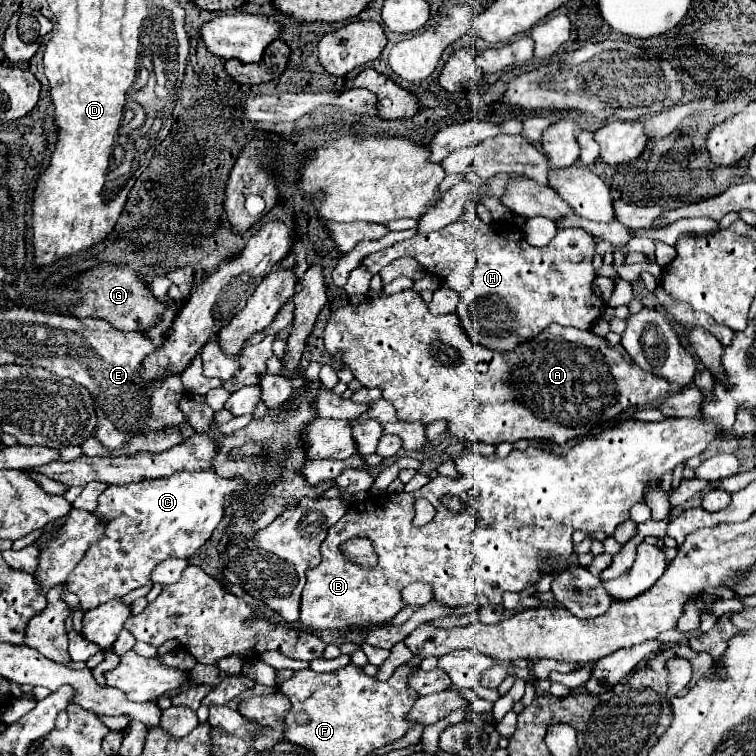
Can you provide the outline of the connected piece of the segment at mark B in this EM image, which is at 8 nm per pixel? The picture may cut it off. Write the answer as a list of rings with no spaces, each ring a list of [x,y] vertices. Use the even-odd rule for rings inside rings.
[[[666,418],[662,422],[642,422],[642,420],[624,420],[622,424],[604,430],[594,438],[586,438],[568,450],[564,456],[552,456],[540,448],[512,450],[506,458],[500,456],[482,456],[478,452],[466,452],[454,460],[460,478],[432,478],[424,488],[406,494],[382,494],[368,496],[364,502],[352,504],[348,512],[328,530],[326,540],[320,546],[322,562],[316,568],[306,572],[306,586],[300,600],[300,620],[306,628],[312,630],[348,630],[358,626],[382,626],[388,624],[400,610],[406,608],[402,598],[402,588],[412,582],[426,582],[432,586],[432,602],[444,606],[490,606],[502,604],[504,592],[522,592],[530,584],[540,582],[546,572],[540,572],[540,552],[552,554],[552,574],[564,570],[572,560],[572,532],[602,530],[606,536],[612,536],[618,524],[630,518],[630,508],[636,502],[644,502],[644,490],[648,482],[660,480],[664,474],[674,472],[676,466],[684,464],[692,456],[698,456],[706,450],[712,440],[712,430],[706,424],[698,424],[690,418]],[[478,488],[476,496],[470,496],[470,490]],[[442,494],[456,494],[464,500],[466,510],[460,514],[448,512],[440,504]],[[424,496],[428,502],[434,502],[436,516],[426,526],[418,528],[412,524],[414,502]],[[350,536],[368,536],[378,550],[378,566],[370,572],[362,570],[348,562],[340,552],[338,544]]]

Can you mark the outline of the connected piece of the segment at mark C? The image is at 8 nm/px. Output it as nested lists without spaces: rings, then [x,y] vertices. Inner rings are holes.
[[[214,470],[204,472],[176,472],[168,478],[156,478],[156,480],[140,480],[136,484],[114,484],[108,486],[100,498],[96,514],[108,522],[104,538],[88,548],[82,562],[70,572],[68,576],[68,588],[80,598],[80,606],[84,612],[116,598],[124,596],[134,588],[140,588],[144,584],[152,584],[150,574],[152,570],[168,558],[190,558],[214,532],[214,528],[220,524],[224,514],[224,502],[238,490],[246,486],[246,480],[236,478],[224,478],[218,476]]]

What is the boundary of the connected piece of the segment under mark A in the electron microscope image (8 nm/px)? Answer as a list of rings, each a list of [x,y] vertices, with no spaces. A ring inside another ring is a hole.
[[[414,290],[378,296],[358,306],[338,308],[328,320],[324,346],[328,354],[336,350],[342,352],[344,368],[352,370],[362,386],[380,388],[382,398],[394,404],[400,420],[422,424],[444,420],[452,436],[494,446],[500,442],[516,442],[520,438],[538,438],[562,446],[572,438],[586,438],[608,428],[610,422],[630,408],[662,404],[672,388],[668,380],[638,368],[624,354],[620,344],[612,346],[592,330],[550,324],[544,332],[512,352],[480,348],[464,336],[464,328],[460,328],[456,314],[430,314],[426,302]]]

